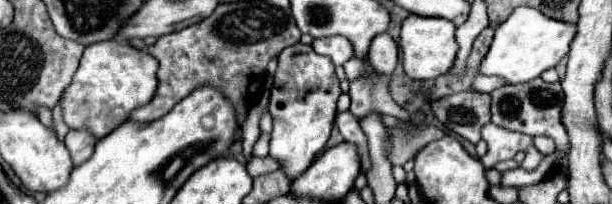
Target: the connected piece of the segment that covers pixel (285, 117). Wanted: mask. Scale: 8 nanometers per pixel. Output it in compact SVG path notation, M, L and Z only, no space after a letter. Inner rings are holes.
M299 42L279 54L279 68L275 72L269 100L269 112L273 116L269 156L281 162L281 170L285 170L285 176L291 182L301 176L305 168L311 166L317 152L325 148L333 128L339 94L341 88L333 62L315 54L311 46Z

